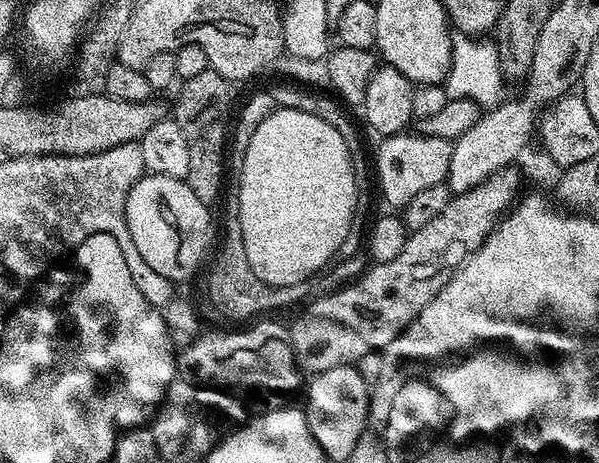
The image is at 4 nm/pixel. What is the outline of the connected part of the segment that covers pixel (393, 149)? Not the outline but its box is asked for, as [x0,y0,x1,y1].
[374,132,452,208]

